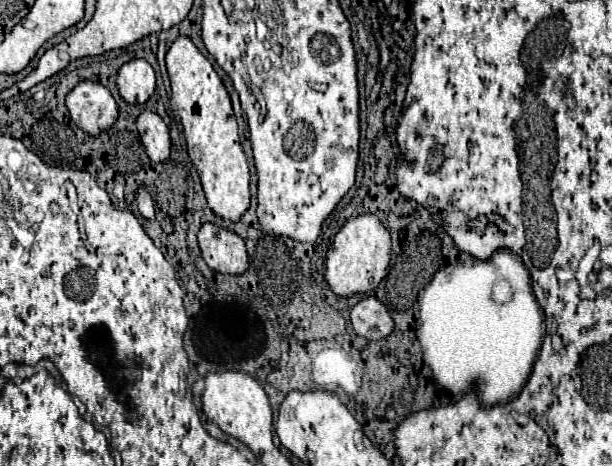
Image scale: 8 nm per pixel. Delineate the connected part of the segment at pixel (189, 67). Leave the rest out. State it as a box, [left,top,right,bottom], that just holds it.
[166,36,250,222]

